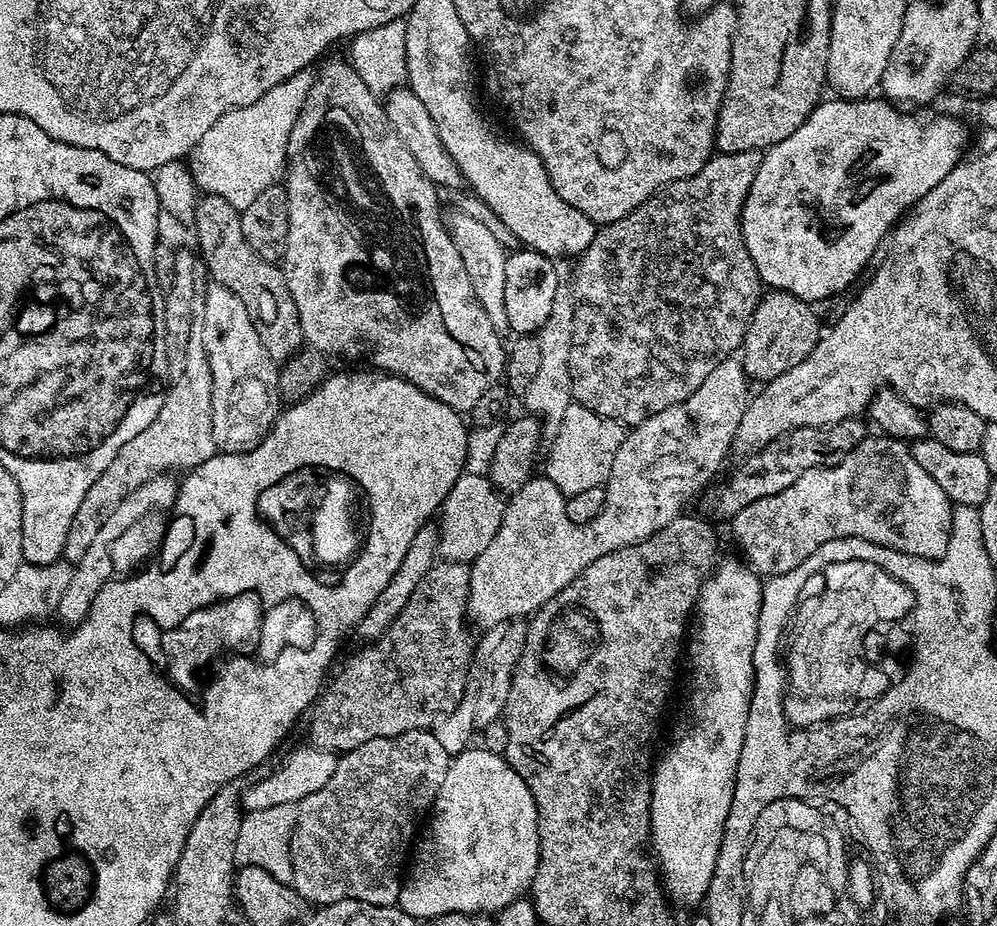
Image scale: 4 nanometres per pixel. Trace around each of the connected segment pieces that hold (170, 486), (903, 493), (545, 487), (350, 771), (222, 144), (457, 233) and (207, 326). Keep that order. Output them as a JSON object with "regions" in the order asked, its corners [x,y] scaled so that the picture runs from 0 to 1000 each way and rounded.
{"regions":[[[[176,513],[155,514],[150,516],[150,521],[144,521],[142,525],[138,525],[138,529],[126,533],[126,538],[122,538],[122,542],[118,542],[118,546],[114,546],[114,555],[110,555],[110,559],[106,559],[106,564],[102,564],[102,572],[98,572],[94,585],[90,585],[86,598],[82,598],[82,603],[75,606],[70,633],[66,633],[66,641],[62,641],[62,650],[58,650],[55,659],[57,666],[61,665],[68,676],[75,676],[84,671],[98,637],[102,637],[102,633],[106,633],[106,629],[113,625],[111,587],[121,580],[124,572],[129,571],[144,556],[150,556],[157,551],[165,551],[164,549],[176,550],[178,530],[179,518]]],[[[871,469],[860,484],[853,486],[853,490],[849,490],[849,495],[845,495],[845,499],[831,505],[808,508],[808,512],[804,512],[804,516],[800,516],[800,521],[796,521],[796,525],[788,525],[788,529],[784,529],[772,538],[760,538],[760,542],[752,542],[752,546],[748,546],[748,551],[740,551],[740,555],[732,563],[732,569],[734,569],[734,579],[738,582],[739,590],[742,591],[741,599],[745,602],[755,618],[769,624],[788,620],[788,616],[796,616],[796,611],[804,611],[804,607],[808,607],[808,603],[812,603],[812,598],[816,598],[816,594],[820,594],[820,590],[824,590],[828,585],[837,585],[837,581],[869,581],[869,585],[879,585],[881,590],[896,592],[914,600],[942,605],[949,598],[949,590],[953,585],[956,548],[949,529],[945,529],[945,525],[941,525],[941,521],[937,521],[937,516],[933,516],[933,512],[929,512],[929,508],[925,508],[925,503],[921,503],[921,499],[917,499],[912,481],[908,476],[898,475],[886,469]]],[[[731,387],[724,390],[716,400],[712,400],[708,413],[704,413],[704,417],[700,421],[696,421],[696,425],[692,425],[692,430],[688,430],[687,433],[680,434],[679,437],[672,438],[671,442],[664,443],[663,446],[656,447],[654,450],[644,455],[643,458],[637,459],[627,470],[620,490],[616,490],[614,513],[610,515],[606,533],[606,549],[592,564],[587,566],[572,564],[572,559],[568,559],[568,537],[562,532],[560,525],[556,525],[556,521],[552,521],[549,514],[545,512],[535,513],[534,518],[528,521],[528,525],[524,525],[524,529],[520,529],[514,536],[509,537],[506,545],[506,558],[504,559],[504,566],[499,568],[499,575],[495,577],[491,590],[487,590],[487,594],[483,594],[483,598],[479,598],[479,603],[473,606],[471,610],[468,668],[474,675],[477,673],[481,678],[489,678],[492,674],[503,673],[502,675],[505,675],[507,672],[533,666],[544,653],[552,650],[552,646],[556,646],[556,641],[560,641],[568,633],[572,633],[572,629],[576,629],[576,624],[580,624],[580,620],[584,620],[584,616],[588,616],[588,611],[592,611],[592,607],[600,607],[600,603],[604,603],[604,598],[612,598],[616,594],[624,594],[628,590],[638,587],[641,583],[652,581],[652,577],[656,577],[660,572],[667,570],[672,564],[676,564],[676,559],[687,552],[686,543],[694,539],[698,533],[700,536],[705,532],[719,517],[719,515],[717,516],[718,509],[725,503],[726,496],[730,492],[730,487],[735,487],[738,477],[738,465],[744,456],[744,447],[748,447],[748,438],[752,431],[750,417],[752,417],[752,409],[749,403],[746,402],[743,390],[738,387]]],[[[423,786],[411,788],[407,793],[399,793],[395,797],[375,797],[371,801],[363,801],[363,806],[359,806],[355,810],[344,813],[337,822],[337,830],[331,844],[327,844],[327,849],[323,849],[323,853],[315,853],[315,857],[311,857],[301,865],[297,875],[297,891],[293,893],[293,904],[291,905],[291,931],[293,932],[292,956],[298,965],[313,978],[324,978],[344,972],[362,972],[375,978],[394,979],[401,971],[403,943],[406,941],[411,917],[418,906],[423,887],[430,880],[433,868],[437,864],[439,853],[443,849],[443,840],[447,840],[450,820],[447,810],[443,810],[437,794],[432,788]]],[[[306,76],[287,84],[287,89],[279,89],[275,97],[267,97],[259,110],[251,110],[251,114],[243,114],[223,123],[203,150],[199,158],[195,158],[187,170],[187,176],[191,188],[202,208],[219,214],[227,214],[231,222],[244,227],[267,205],[267,201],[275,201],[282,198],[287,186],[289,175],[289,154],[291,153],[291,140],[295,140],[295,132],[299,132],[299,123],[303,123],[303,114],[311,102],[311,97],[317,87],[317,78]]],[[[469,229],[448,230],[449,252],[453,255],[455,266],[459,266],[459,274],[463,274],[463,287],[467,287],[467,297],[471,299],[471,309],[475,309],[475,322],[483,326],[483,335],[487,335],[487,343],[491,343],[491,352],[506,361],[511,357],[508,343],[508,283],[511,273],[506,272],[506,263],[493,252],[489,242],[484,242],[477,233]]],[[[216,305],[203,315],[203,369],[209,379],[211,404],[215,413],[215,427],[212,431],[214,448],[215,479],[220,489],[245,489],[255,485],[269,470],[277,451],[283,443],[279,408],[281,398],[278,390],[267,382],[267,374],[263,374],[263,365],[259,365],[259,356],[255,356],[255,348],[251,339],[247,339],[247,330],[243,330],[243,322],[235,317],[227,309]]]]}

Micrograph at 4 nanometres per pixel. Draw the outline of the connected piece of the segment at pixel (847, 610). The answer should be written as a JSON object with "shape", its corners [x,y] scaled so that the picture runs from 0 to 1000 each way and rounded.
{"shape":[[[873,607],[832,609],[826,614],[825,620],[827,622],[827,639],[824,656],[828,659],[828,663],[832,663],[839,670],[839,676],[835,680],[839,680],[843,685],[843,689],[841,689],[843,695],[862,695],[865,685],[870,678],[877,676],[882,671],[893,672],[897,667],[905,667],[907,660],[915,660],[917,656],[917,645],[912,635],[893,620],[889,620],[889,616],[885,616]]]}

